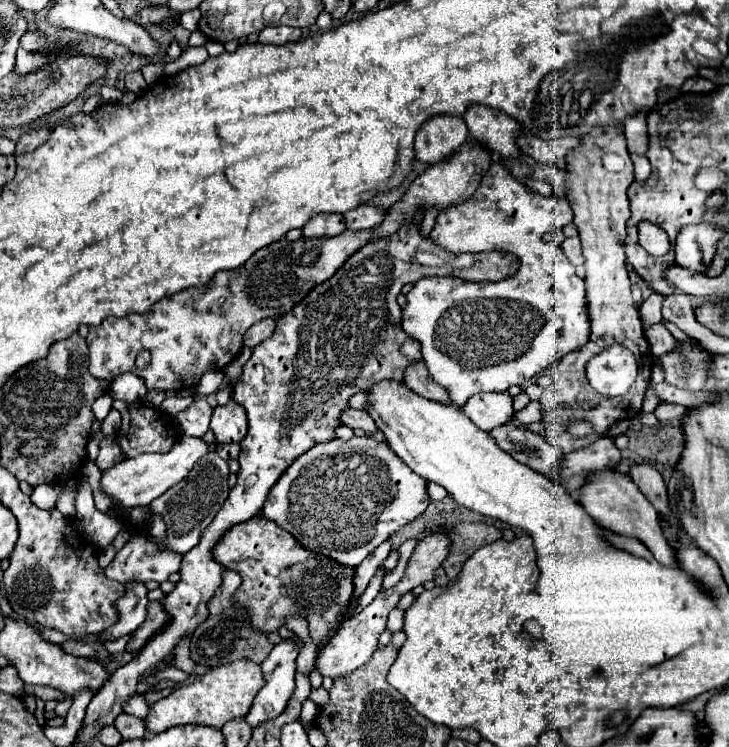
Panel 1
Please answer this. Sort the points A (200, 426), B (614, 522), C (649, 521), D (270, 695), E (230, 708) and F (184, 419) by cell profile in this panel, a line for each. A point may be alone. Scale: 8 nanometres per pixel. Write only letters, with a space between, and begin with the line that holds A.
A F
B C
D
E

